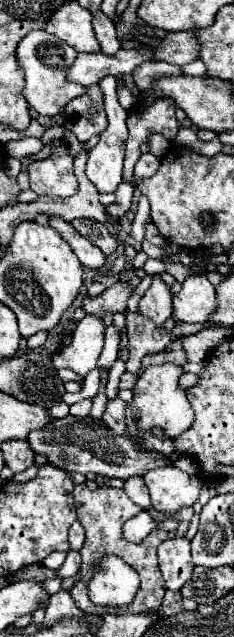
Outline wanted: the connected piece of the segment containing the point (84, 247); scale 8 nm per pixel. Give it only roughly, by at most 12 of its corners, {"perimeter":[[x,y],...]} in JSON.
{"perimeter":[[52,216],[50,226],[70,244],[84,266],[106,264],[100,248],[90,244],[70,222]]}

